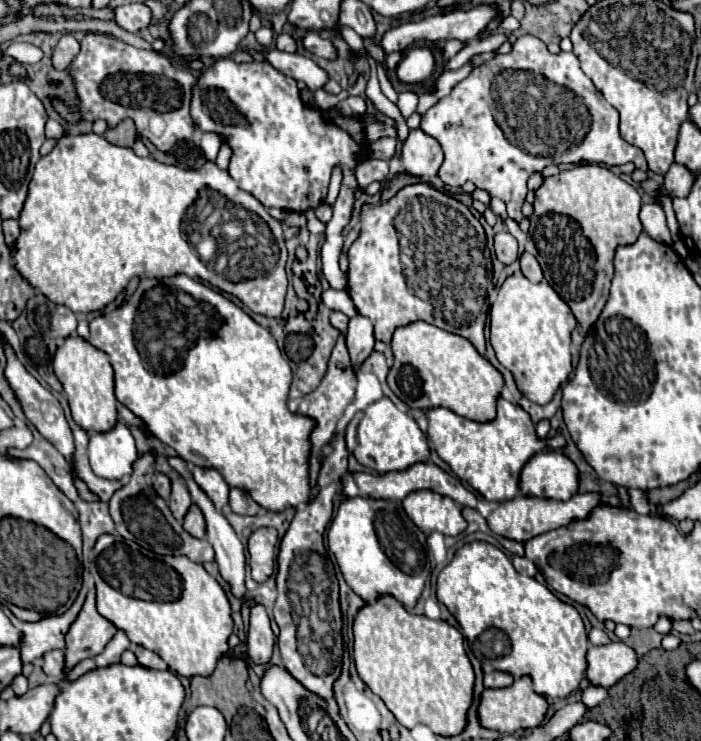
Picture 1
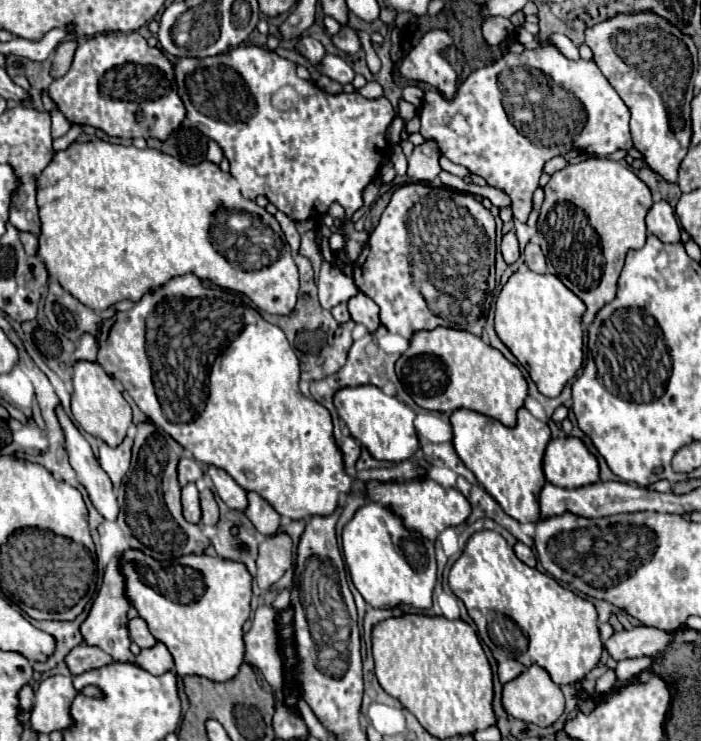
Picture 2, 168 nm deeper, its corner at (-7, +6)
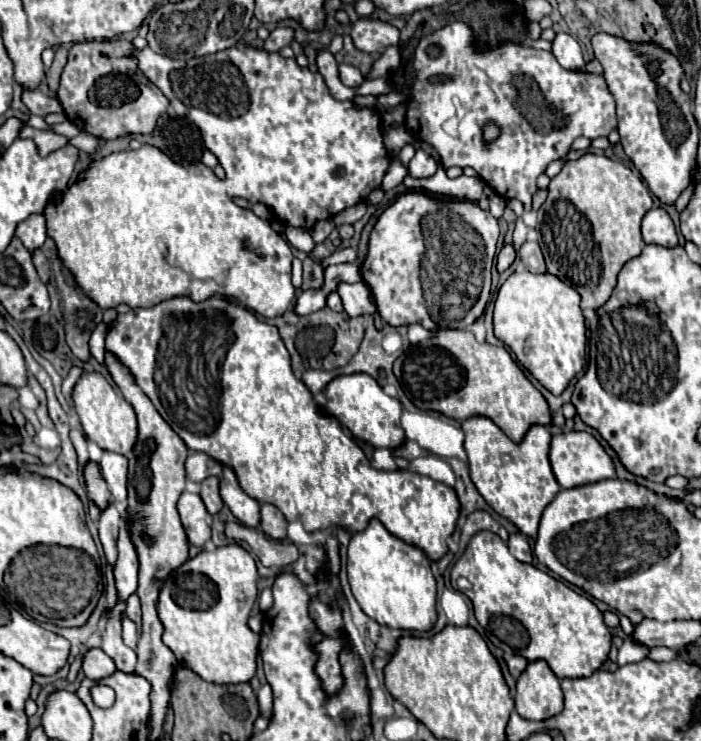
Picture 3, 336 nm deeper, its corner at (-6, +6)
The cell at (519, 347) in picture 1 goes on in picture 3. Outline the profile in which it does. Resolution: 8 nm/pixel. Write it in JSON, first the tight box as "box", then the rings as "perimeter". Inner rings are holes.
{"box":[494,271,586,395],"perimeter":[[[522,271],[512,273],[504,281],[494,305],[494,335],[508,345],[518,363],[554,395],[560,395],[586,365],[586,325],[580,295],[550,273],[534,275]]]}

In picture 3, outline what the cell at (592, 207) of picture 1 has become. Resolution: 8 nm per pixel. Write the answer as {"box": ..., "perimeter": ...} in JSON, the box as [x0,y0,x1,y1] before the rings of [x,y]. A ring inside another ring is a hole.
{"box":[538,155,652,309],"perimeter":[[[582,155],[576,161],[566,161],[562,171],[548,185],[548,199],[538,209],[538,231],[542,235],[542,253],[548,265],[548,273],[574,287],[582,297],[582,309],[598,309],[604,305],[614,287],[616,275],[626,261],[638,257],[642,251],[640,221],[646,211],[652,209],[652,193],[646,183],[621,161],[604,155]]]}

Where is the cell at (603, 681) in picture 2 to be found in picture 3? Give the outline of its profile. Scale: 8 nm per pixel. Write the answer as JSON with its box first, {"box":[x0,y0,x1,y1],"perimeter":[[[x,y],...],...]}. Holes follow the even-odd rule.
{"box":[618,635,648,665],"perimeter":[[[628,635],[618,651],[618,665],[626,665],[626,663],[636,663],[636,661],[642,661],[648,657],[648,647],[638,643],[634,639],[634,635]]]}

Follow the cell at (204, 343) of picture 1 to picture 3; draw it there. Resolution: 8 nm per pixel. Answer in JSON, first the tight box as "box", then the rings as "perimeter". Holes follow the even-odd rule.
{"box":[106,297,460,561],"perimeter":[[[174,297],[174,299],[162,301],[162,303],[158,303],[154,307],[148,307],[148,309],[132,309],[126,315],[118,315],[116,321],[108,327],[106,351],[114,353],[132,371],[132,375],[136,377],[140,389],[152,399],[158,413],[182,437],[182,441],[188,445],[188,449],[204,451],[210,457],[214,457],[216,461],[220,461],[222,465],[232,467],[238,481],[240,481],[240,487],[252,499],[256,499],[260,503],[272,503],[274,507],[278,507],[278,511],[282,511],[282,515],[290,523],[292,521],[302,523],[308,533],[314,533],[318,529],[328,529],[328,527],[342,527],[342,529],[346,529],[350,533],[358,533],[358,531],[364,531],[368,527],[370,519],[378,519],[394,537],[402,539],[408,545],[420,547],[430,561],[438,561],[448,553],[446,539],[454,533],[456,519],[460,515],[460,503],[458,503],[456,491],[452,487],[440,483],[440,481],[434,481],[434,479],[424,477],[424,475],[416,475],[412,471],[402,471],[402,469],[398,469],[398,471],[382,471],[382,469],[370,467],[368,457],[356,445],[356,441],[348,433],[344,433],[342,425],[334,417],[328,417],[318,409],[318,405],[312,399],[312,393],[306,389],[306,385],[302,385],[300,379],[294,377],[292,367],[290,367],[290,355],[288,355],[288,351],[286,351],[286,347],[284,347],[284,343],[282,343],[282,339],[278,335],[278,329],[274,325],[258,321],[252,311],[238,305],[234,299],[210,297],[206,301],[194,303],[188,297]]]}

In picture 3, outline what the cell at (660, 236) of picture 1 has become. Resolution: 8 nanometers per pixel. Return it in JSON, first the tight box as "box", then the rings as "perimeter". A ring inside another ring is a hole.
{"box":[642,207,678,247],"perimeter":[[[654,207],[644,215],[642,237],[644,237],[644,243],[654,243],[654,245],[662,245],[662,247],[678,245],[674,223],[664,207]]]}

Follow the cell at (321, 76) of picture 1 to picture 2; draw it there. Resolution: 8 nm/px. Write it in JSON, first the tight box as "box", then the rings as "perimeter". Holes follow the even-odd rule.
{"box":[319,53,355,85],"perimeter":[[[327,53],[327,55],[321,59],[319,71],[321,71],[321,75],[325,75],[325,77],[341,83],[341,85],[343,85],[343,83],[351,83],[353,77],[355,77],[353,69],[351,69],[341,57],[331,55],[331,53]]]}

